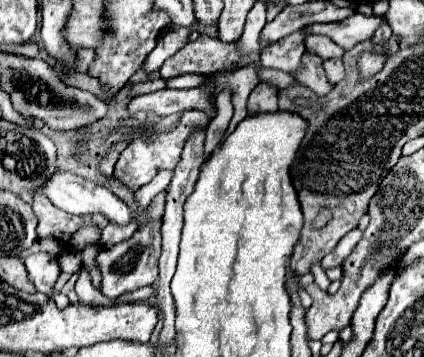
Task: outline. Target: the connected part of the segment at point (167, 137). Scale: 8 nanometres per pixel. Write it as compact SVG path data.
M189 110L189 112L183 112L181 114L181 120L177 122L175 128L171 128L169 132L143 132L139 138L135 138L119 156L117 164L115 164L115 178L129 186L129 190L137 190L141 186L145 186L147 182L151 182L151 178L163 170L163 168L175 168L177 162L179 162L179 156L181 156L181 150L183 150L183 144L189 136L189 132L195 128L195 126L207 126L209 124L209 118L205 112L199 112L199 110Z

